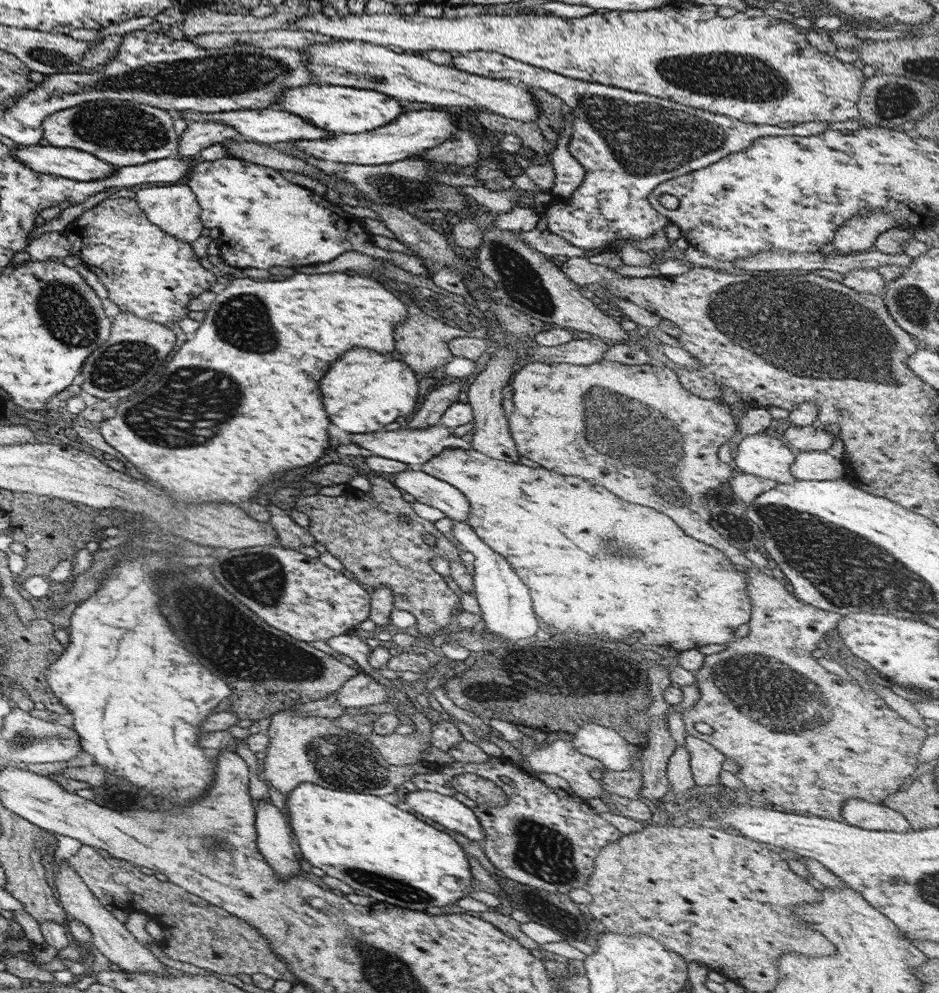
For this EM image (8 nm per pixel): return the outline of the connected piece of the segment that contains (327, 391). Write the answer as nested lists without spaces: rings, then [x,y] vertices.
[[[347,350],[333,362],[333,366],[325,372],[325,376],[319,380],[319,390],[321,390],[321,400],[325,406],[325,412],[337,428],[345,432],[355,434],[373,433],[383,430],[383,427],[397,417],[405,416],[412,412],[417,402],[417,381],[412,369],[400,360],[391,359],[388,354],[379,354],[371,350]]]

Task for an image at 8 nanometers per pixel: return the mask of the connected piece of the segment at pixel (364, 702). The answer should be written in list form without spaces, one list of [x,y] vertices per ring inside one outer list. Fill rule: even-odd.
[[[359,671],[335,692],[336,700],[345,708],[361,708],[388,700],[387,687]]]

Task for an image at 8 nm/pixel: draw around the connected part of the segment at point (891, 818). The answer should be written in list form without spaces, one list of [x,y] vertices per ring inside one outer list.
[[[850,798],[841,807],[845,823],[863,830],[907,832],[909,823],[894,810],[882,804],[871,804],[860,798]]]

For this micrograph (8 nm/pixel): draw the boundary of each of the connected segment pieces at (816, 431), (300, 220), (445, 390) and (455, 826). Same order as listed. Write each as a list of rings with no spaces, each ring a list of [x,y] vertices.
[[[793,426],[793,428],[785,428],[783,430],[783,438],[787,446],[797,448],[803,452],[809,451],[825,451],[831,446],[831,442],[837,437],[831,437],[829,434],[820,427],[810,426]]]
[[[227,156],[211,161],[199,160],[182,183],[195,195],[200,208],[201,224],[208,229],[218,229],[214,241],[219,257],[233,268],[314,266],[317,262],[329,262],[347,250],[354,250],[394,264],[409,274],[431,277],[421,259],[377,247],[371,241],[371,234],[363,227],[362,219],[350,215],[318,194],[287,181],[274,168]]]
[[[465,380],[445,381],[445,385],[440,385],[427,394],[421,408],[417,410],[412,420],[403,426],[409,430],[423,430],[429,426],[438,425],[443,412],[456,402],[459,393],[466,390]]]
[[[417,789],[415,791],[407,791],[403,802],[403,804],[410,806],[410,812],[432,824],[440,824],[444,830],[452,830],[453,832],[466,836],[472,841],[481,842],[484,837],[473,811],[453,797],[430,790]]]

